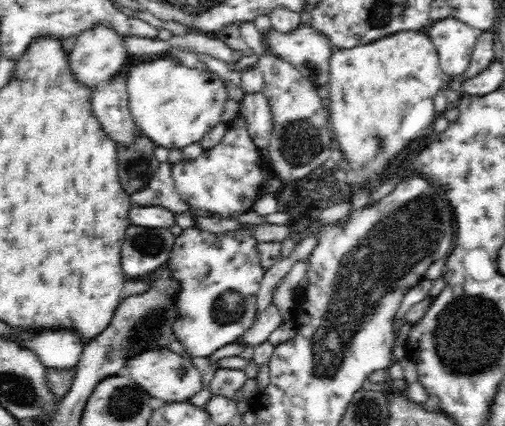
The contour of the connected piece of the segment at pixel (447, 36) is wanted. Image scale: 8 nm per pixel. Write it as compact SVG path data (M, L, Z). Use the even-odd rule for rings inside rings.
M449 16L432 21L425 32L435 45L441 70L447 79L461 76L469 66L479 35L477 30Z

